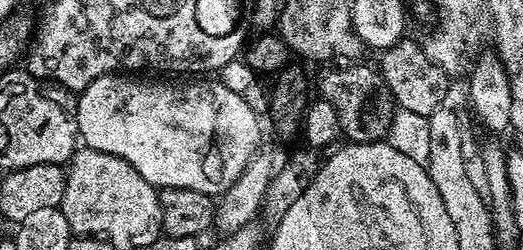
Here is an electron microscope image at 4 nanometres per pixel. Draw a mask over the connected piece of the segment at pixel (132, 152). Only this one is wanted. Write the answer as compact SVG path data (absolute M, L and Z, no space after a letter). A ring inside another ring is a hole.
M111 74L96 78L96 82L92 82L77 97L78 112L76 111L76 119L78 121L78 134L81 143L87 148L95 148L104 154L112 154L116 158L124 158L124 162L128 162L128 166L132 166L140 174L140 178L144 178L149 184L161 190L163 188L187 188L188 190L200 190L200 194L208 194L211 198L221 197L227 192L229 187L236 182L241 176L241 172L245 170L251 159L260 152L258 143L262 140L262 128L260 125L260 117L252 110L252 106L248 106L248 102L244 102L242 93L236 90L228 90L228 86L224 86L222 81L217 78L194 78L191 84L169 84L166 78L150 78L154 80L142 80L146 78L131 78L126 74Z

